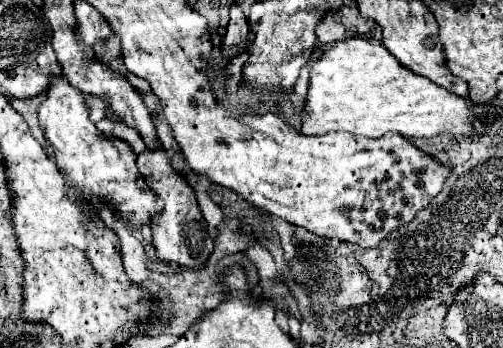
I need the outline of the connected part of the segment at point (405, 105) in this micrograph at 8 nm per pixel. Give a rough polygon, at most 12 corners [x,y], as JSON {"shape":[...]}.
{"shape":[[366,37],[316,47],[306,135],[484,129]]}

